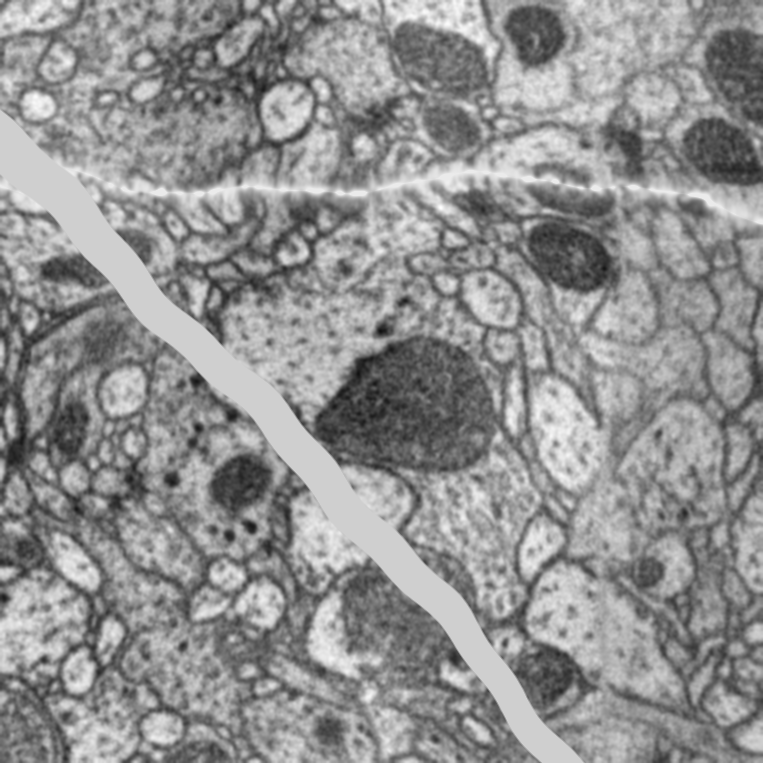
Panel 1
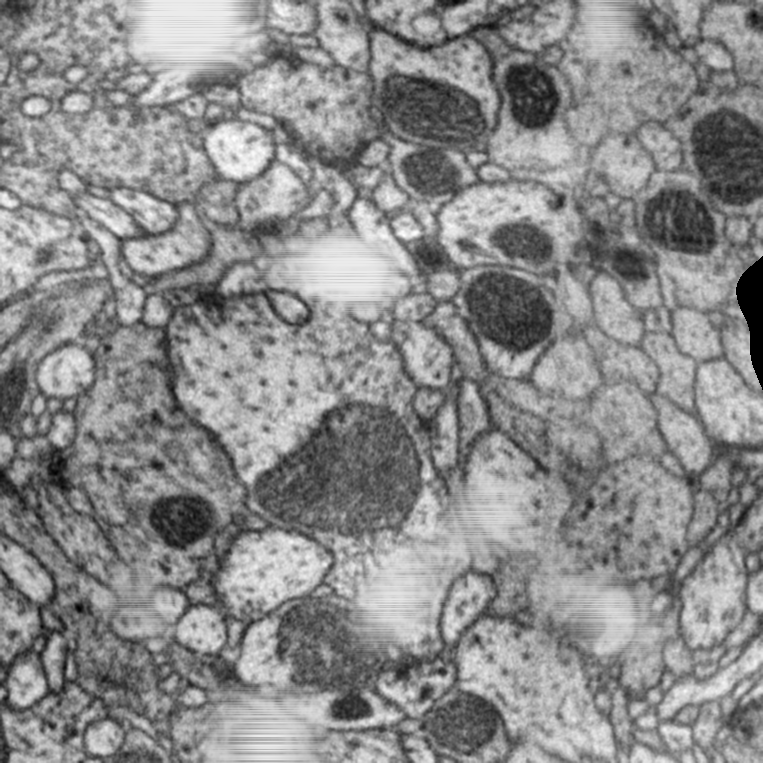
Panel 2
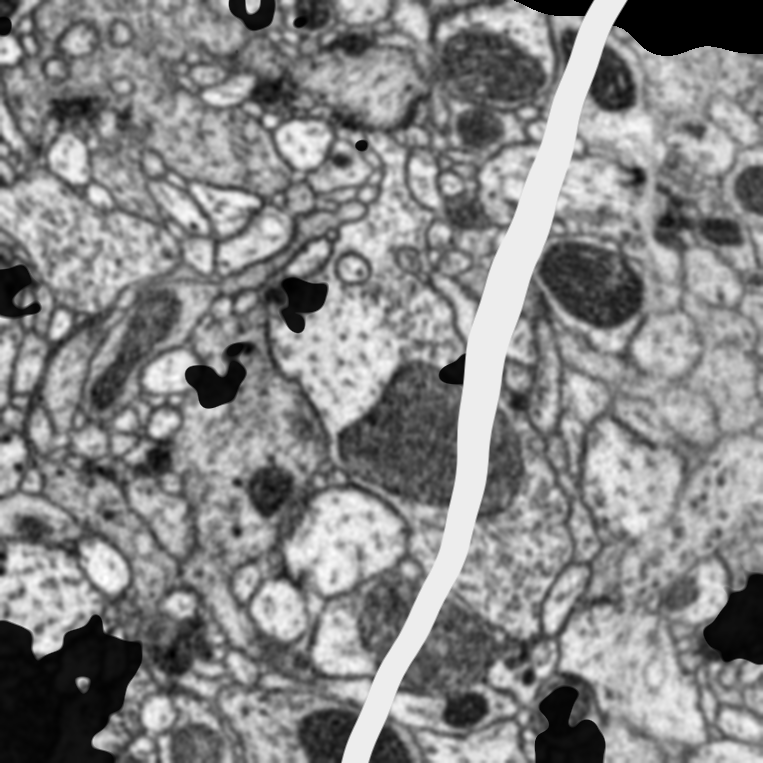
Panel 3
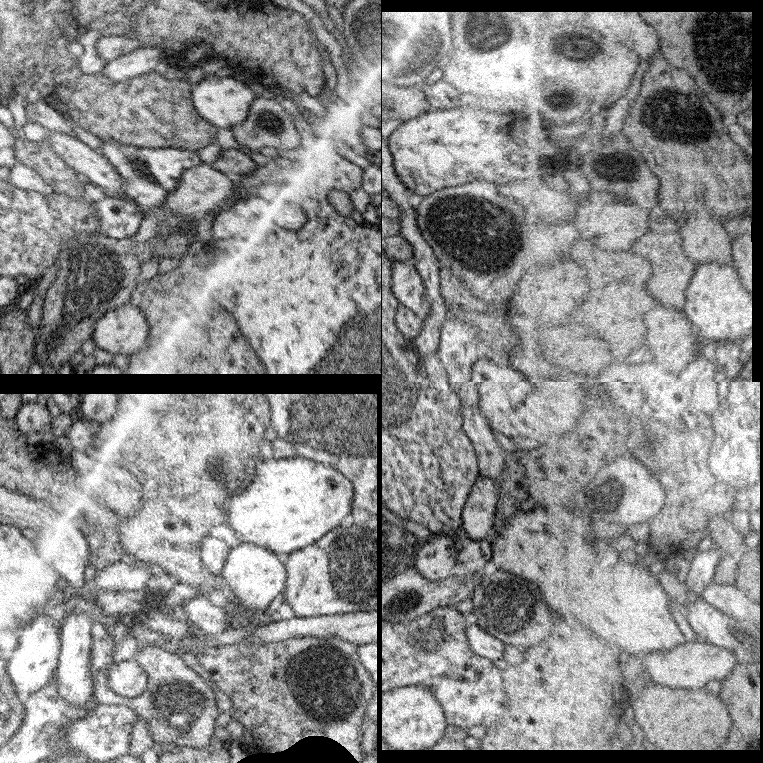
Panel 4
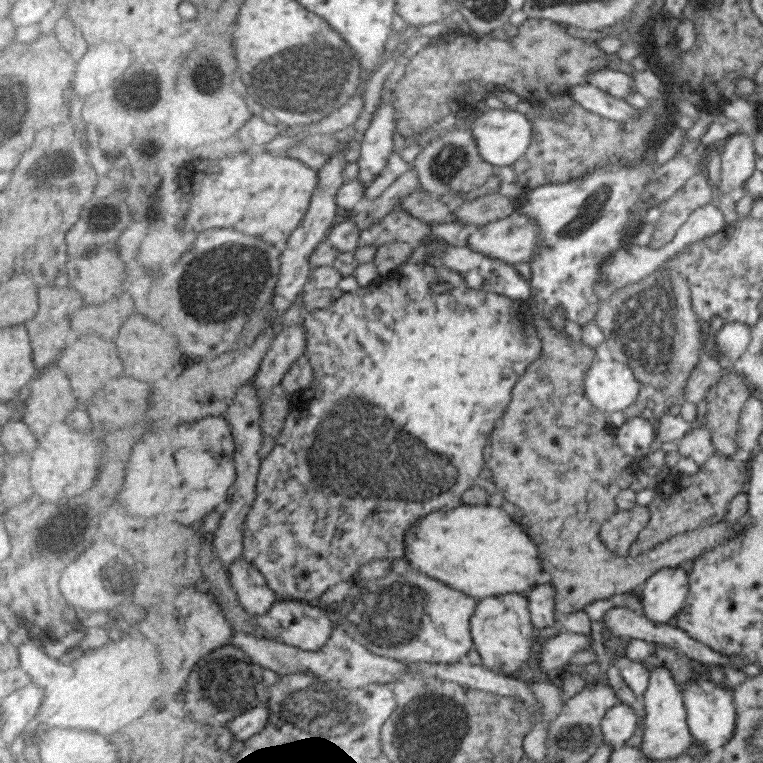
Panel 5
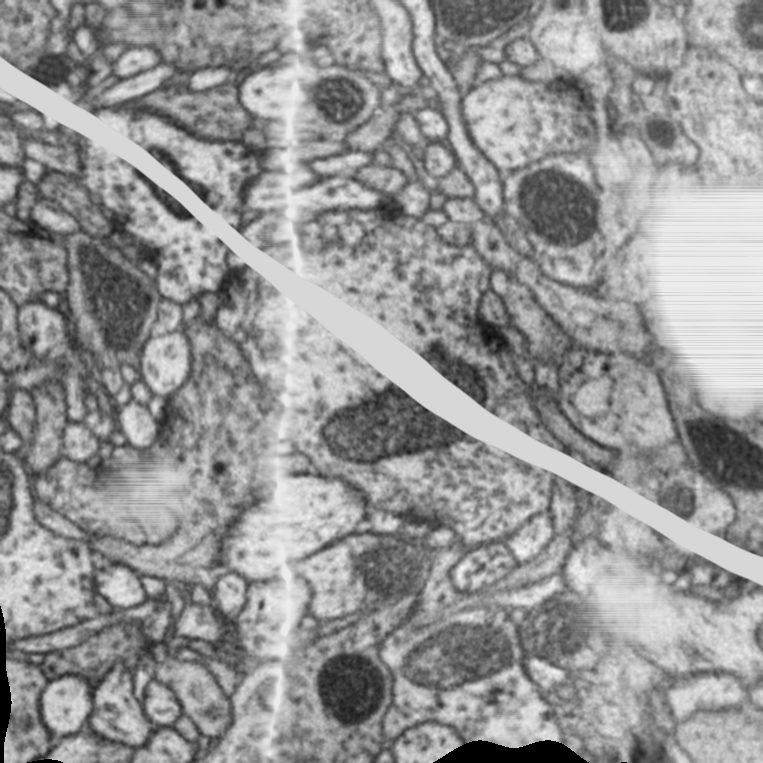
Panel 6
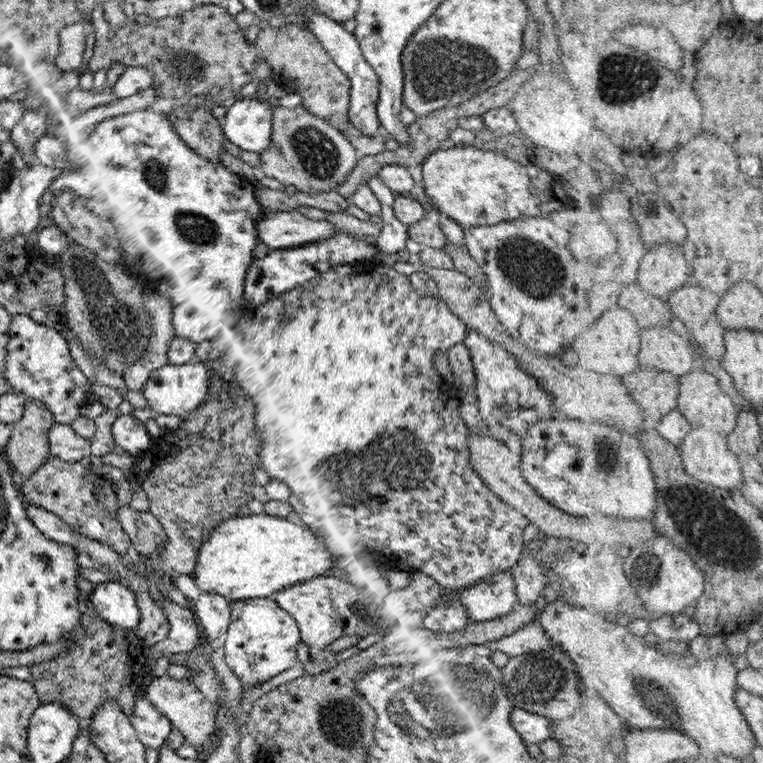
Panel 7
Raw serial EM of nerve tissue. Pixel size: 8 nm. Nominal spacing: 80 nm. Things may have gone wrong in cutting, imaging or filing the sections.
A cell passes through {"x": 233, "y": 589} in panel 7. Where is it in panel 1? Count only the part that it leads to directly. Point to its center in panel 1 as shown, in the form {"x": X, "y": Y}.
{"x": 326, "y": 526}

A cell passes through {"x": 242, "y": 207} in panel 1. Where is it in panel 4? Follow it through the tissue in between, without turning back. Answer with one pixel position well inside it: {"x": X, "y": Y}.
{"x": 149, "y": 174}

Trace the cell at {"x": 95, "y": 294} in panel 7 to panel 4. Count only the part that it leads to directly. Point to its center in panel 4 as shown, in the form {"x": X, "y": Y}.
{"x": 96, "y": 273}

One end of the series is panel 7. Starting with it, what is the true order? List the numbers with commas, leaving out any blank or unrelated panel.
7, 6, 5, 4, 3, 2, 1

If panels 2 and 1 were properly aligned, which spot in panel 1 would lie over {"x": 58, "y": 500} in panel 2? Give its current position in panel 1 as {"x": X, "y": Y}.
{"x": 129, "y": 506}

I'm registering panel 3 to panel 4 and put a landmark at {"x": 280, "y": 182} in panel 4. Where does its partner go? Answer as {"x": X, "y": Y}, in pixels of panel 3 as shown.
{"x": 345, "y": 223}

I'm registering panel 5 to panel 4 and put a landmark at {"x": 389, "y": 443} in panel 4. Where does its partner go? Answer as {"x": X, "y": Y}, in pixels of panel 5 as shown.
{"x": 347, "y": 514}

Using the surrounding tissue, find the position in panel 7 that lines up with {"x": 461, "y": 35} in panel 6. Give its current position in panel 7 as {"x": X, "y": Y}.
{"x": 427, "y": 100}

